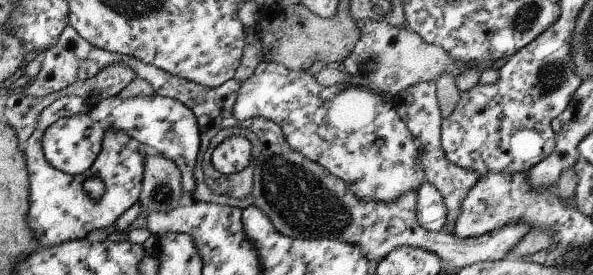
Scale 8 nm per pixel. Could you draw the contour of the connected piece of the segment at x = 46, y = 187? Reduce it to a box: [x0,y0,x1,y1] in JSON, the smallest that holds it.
[23,95,148,246]

